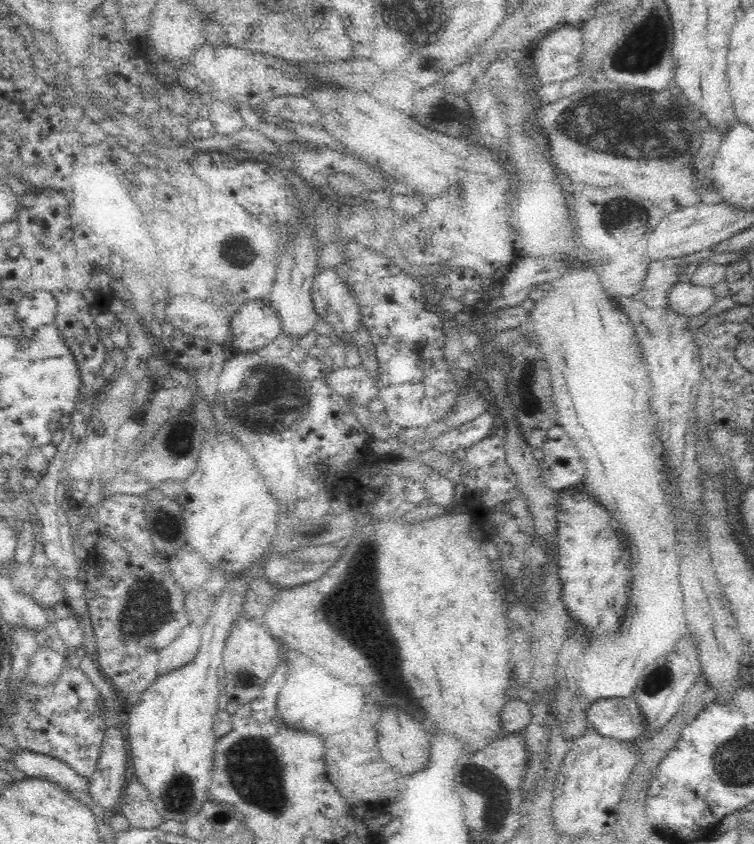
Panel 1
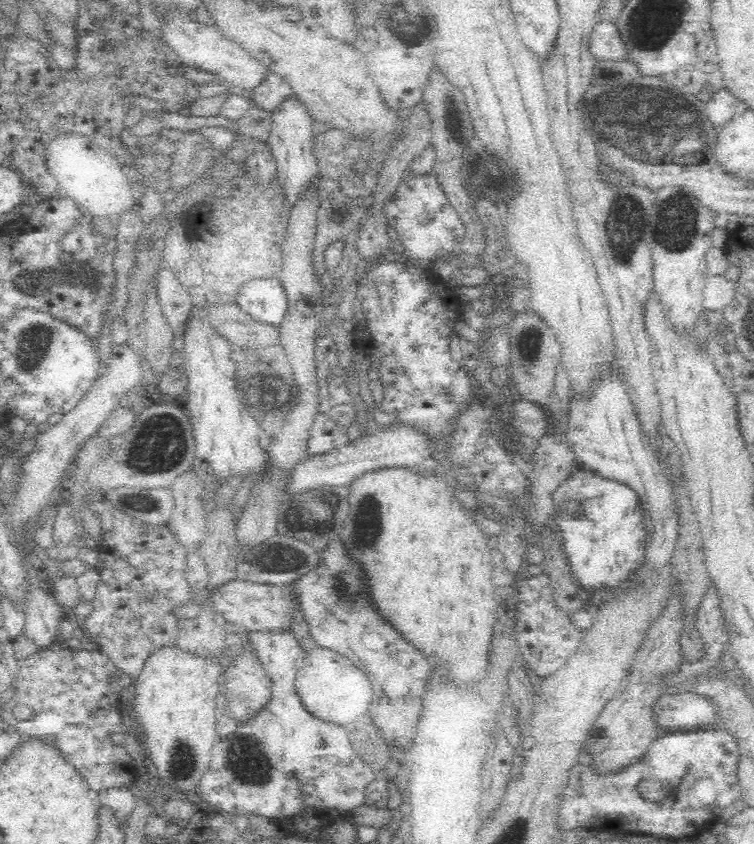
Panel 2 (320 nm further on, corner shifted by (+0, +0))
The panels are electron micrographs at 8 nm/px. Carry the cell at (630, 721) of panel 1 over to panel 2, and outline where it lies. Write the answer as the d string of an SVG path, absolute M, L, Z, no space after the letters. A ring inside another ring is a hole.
M682 690L657 696L650 706L650 713L659 734L694 729L718 718L714 707L706 699Z

